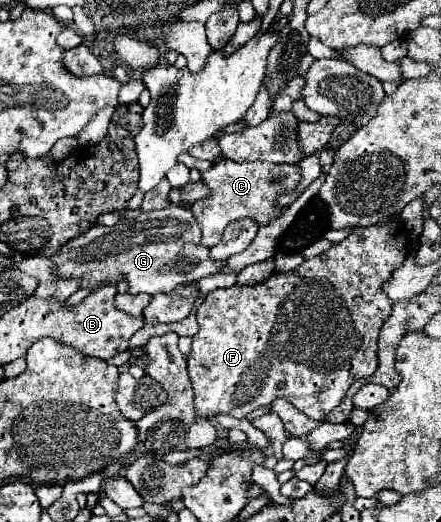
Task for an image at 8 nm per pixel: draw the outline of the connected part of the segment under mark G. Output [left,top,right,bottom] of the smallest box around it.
[51,205,227,295]

